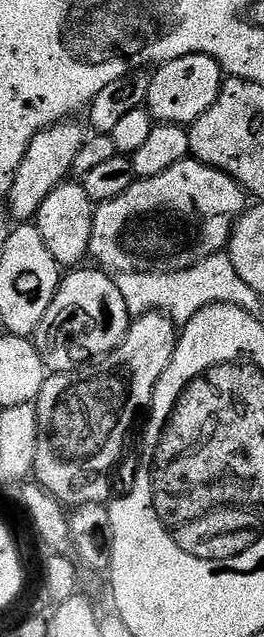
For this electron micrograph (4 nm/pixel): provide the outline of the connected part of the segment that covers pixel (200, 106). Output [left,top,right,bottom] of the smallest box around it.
[146,53,222,127]

